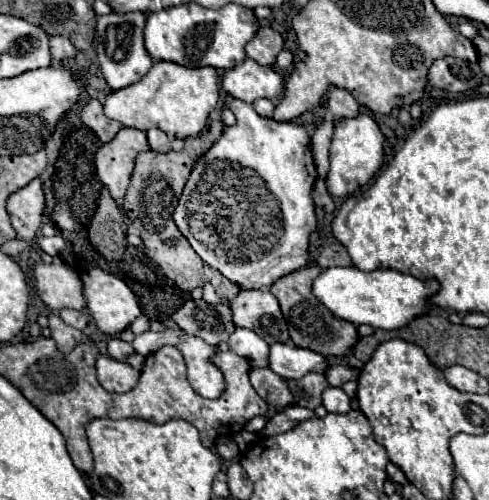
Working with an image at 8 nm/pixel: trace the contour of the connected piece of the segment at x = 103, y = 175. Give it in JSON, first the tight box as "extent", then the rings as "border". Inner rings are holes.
{"extent":[95,127,149,201],"border":[[[123,127],[113,141],[101,145],[95,153],[95,167],[97,175],[103,185],[111,191],[115,201],[123,201],[129,179],[133,173],[135,157],[141,151],[147,151],[149,143],[143,131]]]}

